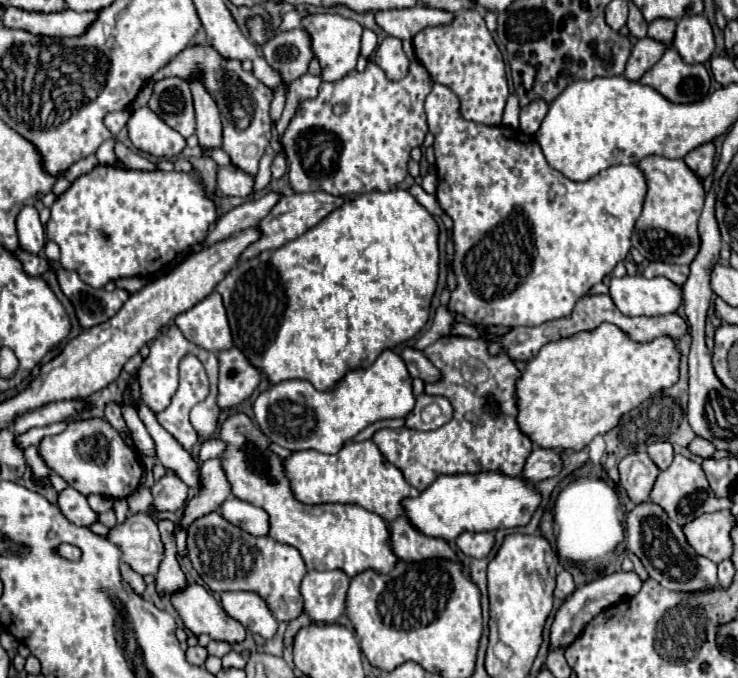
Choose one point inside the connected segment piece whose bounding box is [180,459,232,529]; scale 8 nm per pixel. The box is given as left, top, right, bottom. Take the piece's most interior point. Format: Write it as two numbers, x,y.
214,488

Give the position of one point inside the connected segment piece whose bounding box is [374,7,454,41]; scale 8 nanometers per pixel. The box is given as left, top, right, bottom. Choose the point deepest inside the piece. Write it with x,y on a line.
403,23

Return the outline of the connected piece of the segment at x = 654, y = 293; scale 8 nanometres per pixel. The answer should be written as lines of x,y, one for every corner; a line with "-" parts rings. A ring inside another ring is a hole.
612,277
608,295
624,315
666,315
674,313
682,303
682,289
664,277

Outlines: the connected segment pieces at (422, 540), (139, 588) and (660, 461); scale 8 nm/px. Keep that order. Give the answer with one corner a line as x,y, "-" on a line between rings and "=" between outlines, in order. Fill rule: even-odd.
398,517
390,521
388,529
390,529
390,547
398,559
416,561
416,559
430,559
436,555
448,555
448,559
456,559
456,553
448,547
444,539
420,533
408,521
408,517
=
122,563
122,579
138,593
138,595
142,595
144,593
144,589
146,589
146,583
144,583
144,579
142,579
142,575
140,573
136,573
128,563
=
652,443
648,447
648,455
650,459
656,463
656,467
660,471
664,471
670,463
672,463
672,457
674,457
674,449
670,443

